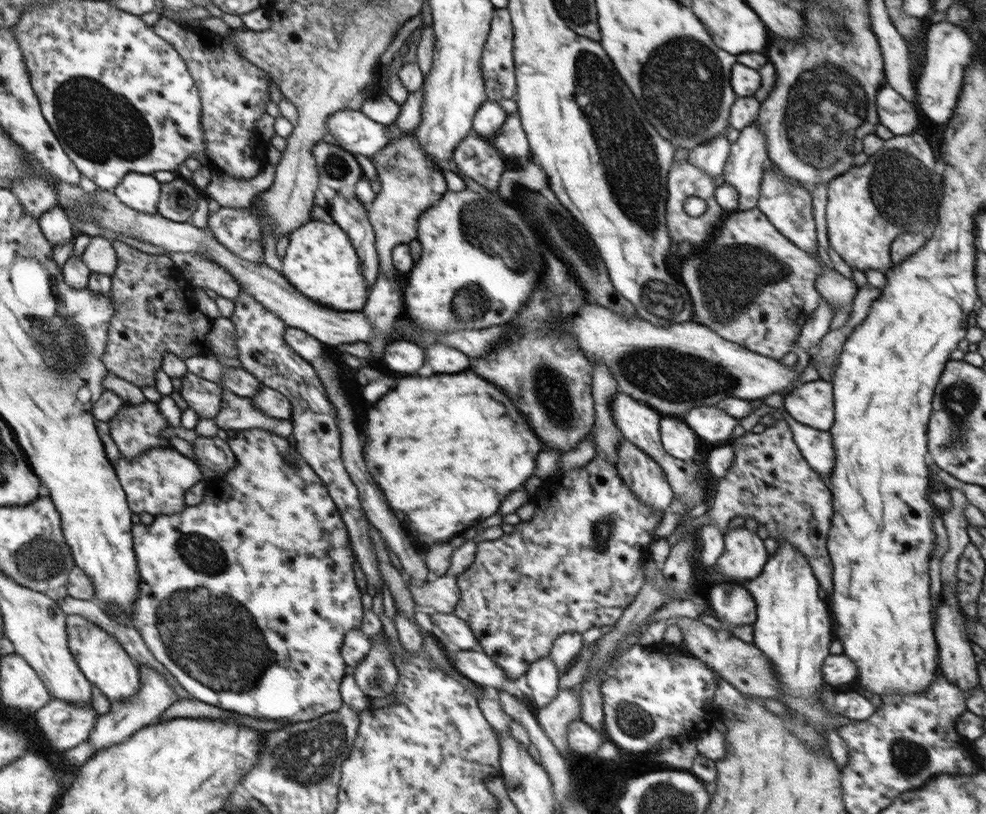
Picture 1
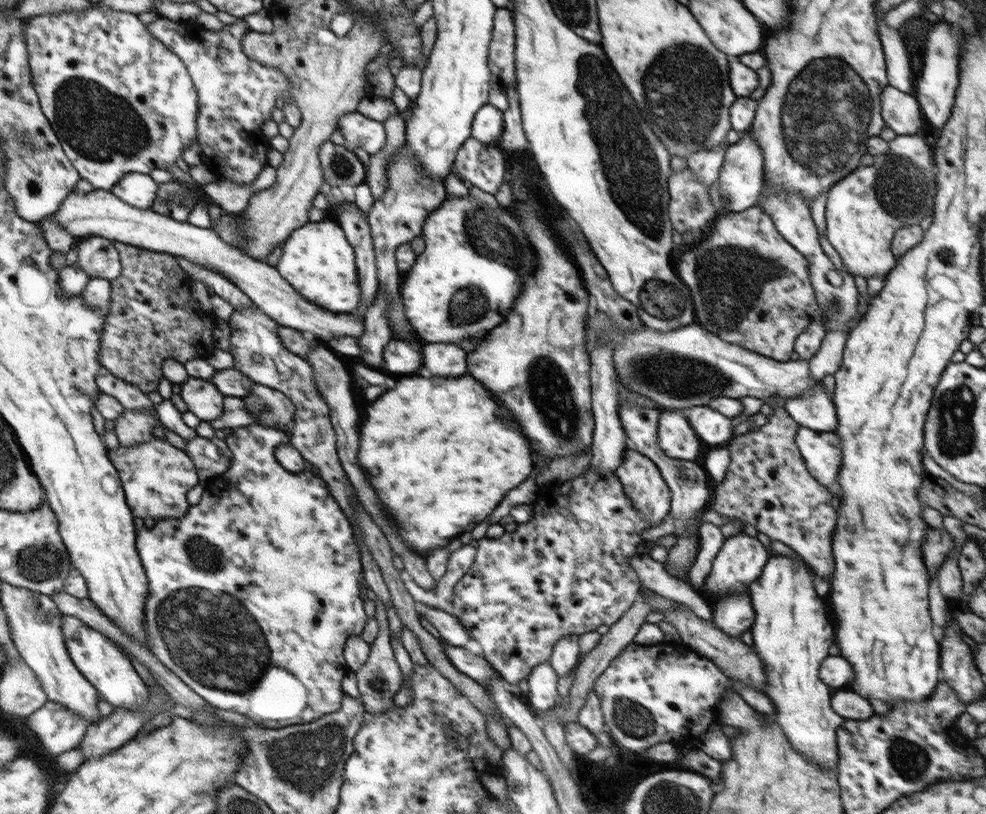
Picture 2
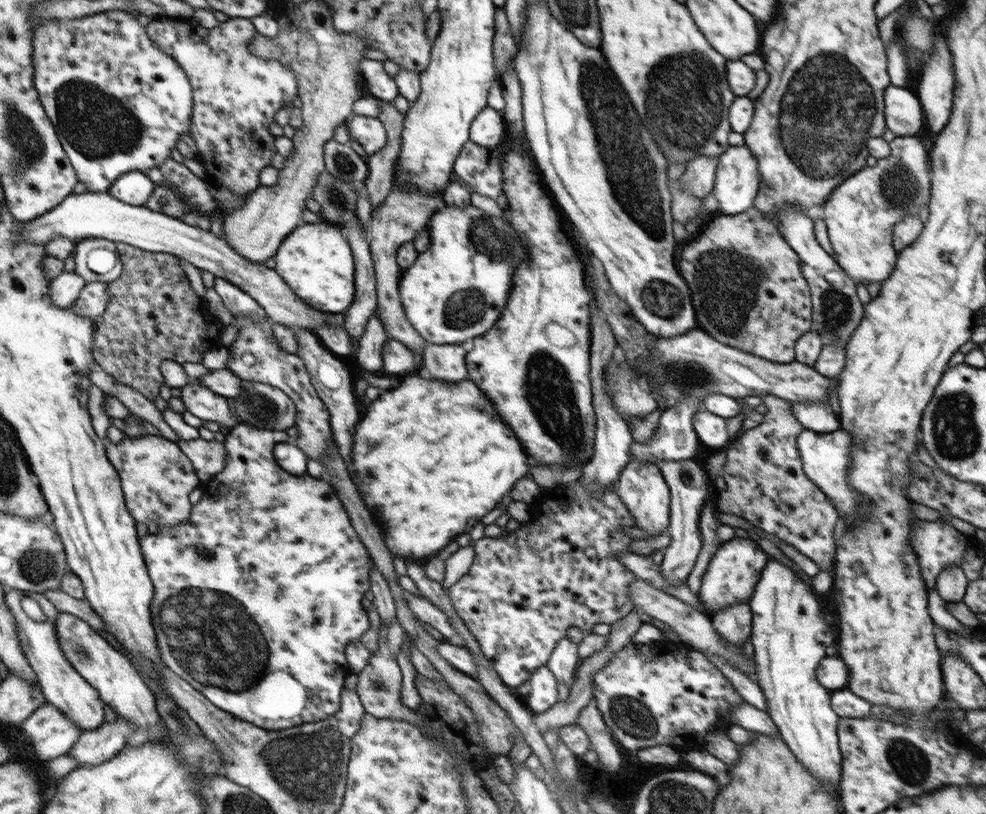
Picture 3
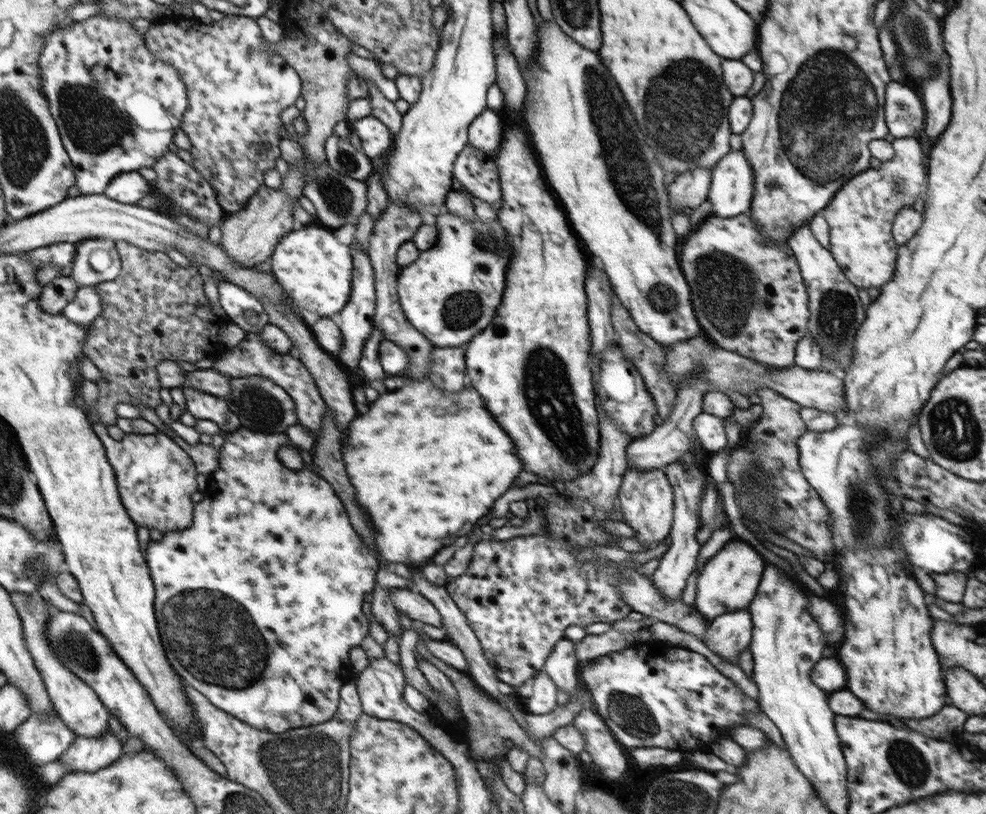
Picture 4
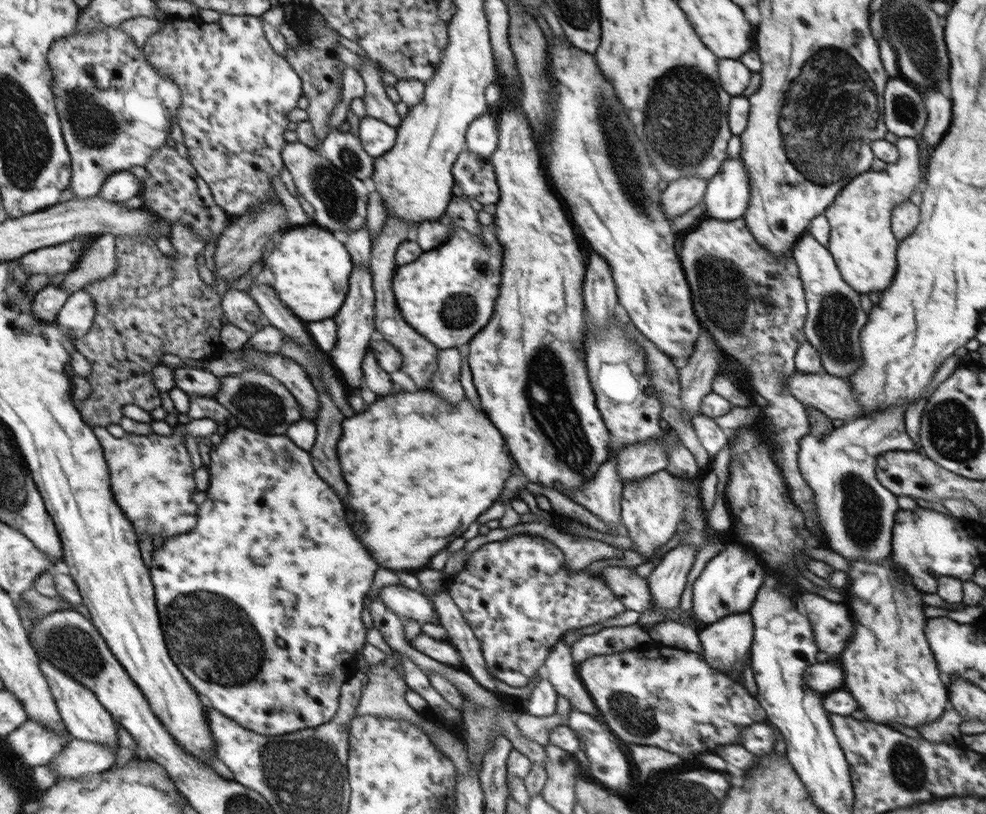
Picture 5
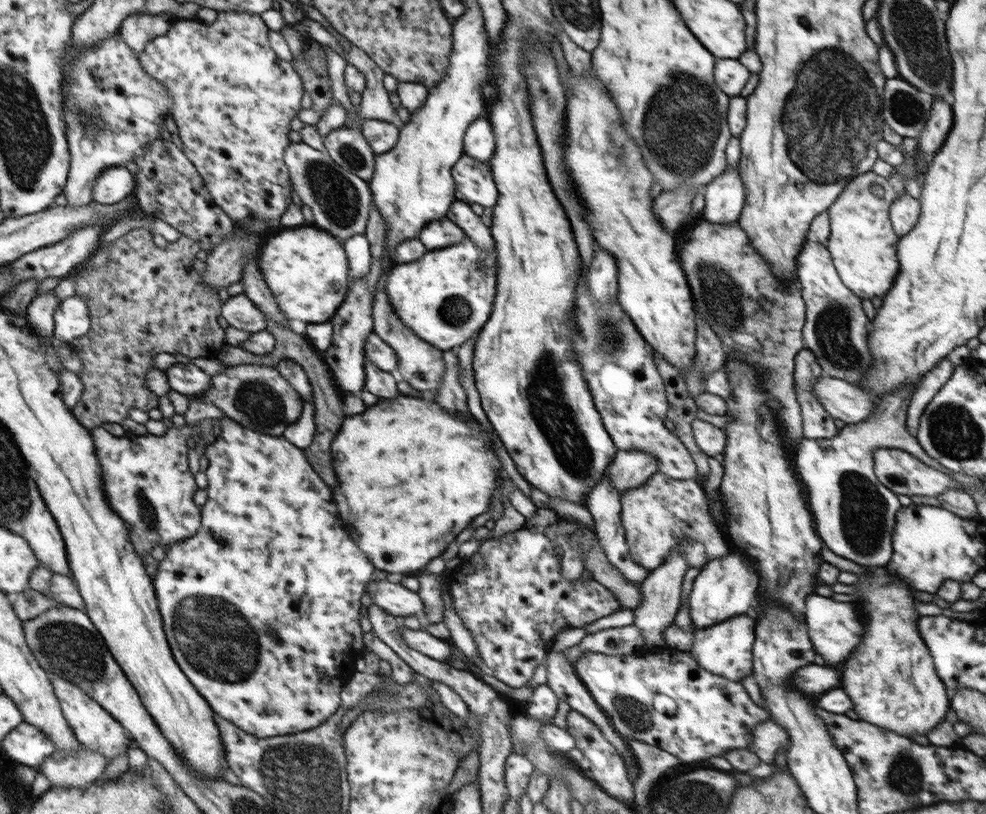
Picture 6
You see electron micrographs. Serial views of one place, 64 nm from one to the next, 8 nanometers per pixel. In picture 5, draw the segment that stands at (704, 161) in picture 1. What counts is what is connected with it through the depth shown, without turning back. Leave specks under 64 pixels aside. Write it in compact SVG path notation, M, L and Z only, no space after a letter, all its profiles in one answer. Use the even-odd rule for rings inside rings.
M698 176L680 177L670 181L660 198L664 215L672 221L694 208L698 202L704 200L707 184L708 180Z

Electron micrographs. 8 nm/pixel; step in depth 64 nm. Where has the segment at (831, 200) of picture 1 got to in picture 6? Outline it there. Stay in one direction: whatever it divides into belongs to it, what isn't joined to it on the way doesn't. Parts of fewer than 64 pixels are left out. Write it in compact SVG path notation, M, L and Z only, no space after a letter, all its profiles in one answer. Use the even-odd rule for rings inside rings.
M903 137L901 151L906 159L904 163L894 167L892 175L884 177L874 171L858 175L844 187L838 198L828 207L831 233L826 248L844 285L861 299L871 299L874 296L882 298L882 294L888 293L899 273L900 264L897 257L899 236L891 225L889 208L896 198L909 192L904 188L904 182L916 178L918 148L918 139Z

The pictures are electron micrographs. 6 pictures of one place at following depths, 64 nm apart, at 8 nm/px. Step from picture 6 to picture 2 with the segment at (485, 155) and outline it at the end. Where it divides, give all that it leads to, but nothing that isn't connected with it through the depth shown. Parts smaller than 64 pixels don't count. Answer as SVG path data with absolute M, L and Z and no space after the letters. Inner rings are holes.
M486 103L474 116L471 124L471 136L482 143L496 145L504 126L504 112L496 106Z

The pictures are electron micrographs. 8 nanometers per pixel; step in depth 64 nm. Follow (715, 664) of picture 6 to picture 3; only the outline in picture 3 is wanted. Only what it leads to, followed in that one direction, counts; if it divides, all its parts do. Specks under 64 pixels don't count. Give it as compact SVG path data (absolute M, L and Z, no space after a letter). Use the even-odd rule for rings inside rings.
M748 602L732 603L710 615L712 627L728 645L742 646L752 632L752 609Z

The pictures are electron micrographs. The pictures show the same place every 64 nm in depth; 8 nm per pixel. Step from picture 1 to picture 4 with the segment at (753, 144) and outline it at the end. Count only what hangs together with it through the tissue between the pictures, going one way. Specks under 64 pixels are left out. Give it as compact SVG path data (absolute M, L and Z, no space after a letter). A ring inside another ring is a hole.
M742 149L730 150L712 170L707 200L712 203L711 216L733 218L751 207L754 171Z

